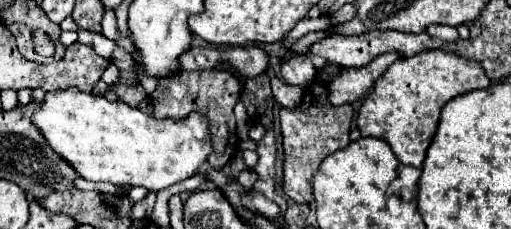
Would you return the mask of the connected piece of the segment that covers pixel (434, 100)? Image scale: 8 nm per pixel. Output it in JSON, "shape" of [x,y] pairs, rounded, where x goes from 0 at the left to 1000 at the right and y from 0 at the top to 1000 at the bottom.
{"shape":[[[830,218],[759,288],[759,306],[736,349],[732,393],[708,445],[697,533],[708,594],[755,611],[787,716],[826,734],[834,655],[857,559],[861,472],[908,402],[955,376],[959,349],[935,271],[869,218]]]}

